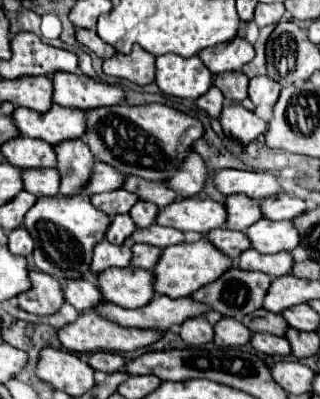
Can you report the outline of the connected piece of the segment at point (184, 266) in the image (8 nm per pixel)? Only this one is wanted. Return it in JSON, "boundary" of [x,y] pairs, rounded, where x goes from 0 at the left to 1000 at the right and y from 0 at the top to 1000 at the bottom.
{"boundary":[[[628,596],[622,607],[603,612],[547,612],[509,622],[478,682],[478,722],[491,737],[516,737],[528,747],[572,747],[591,742],[597,732],[622,727],[628,717],[653,712],[659,702],[678,702],[684,687],[697,687],[709,672],[728,667],[728,652],[716,652],[703,637],[691,637],[678,622],[653,612],[653,602]]]}

